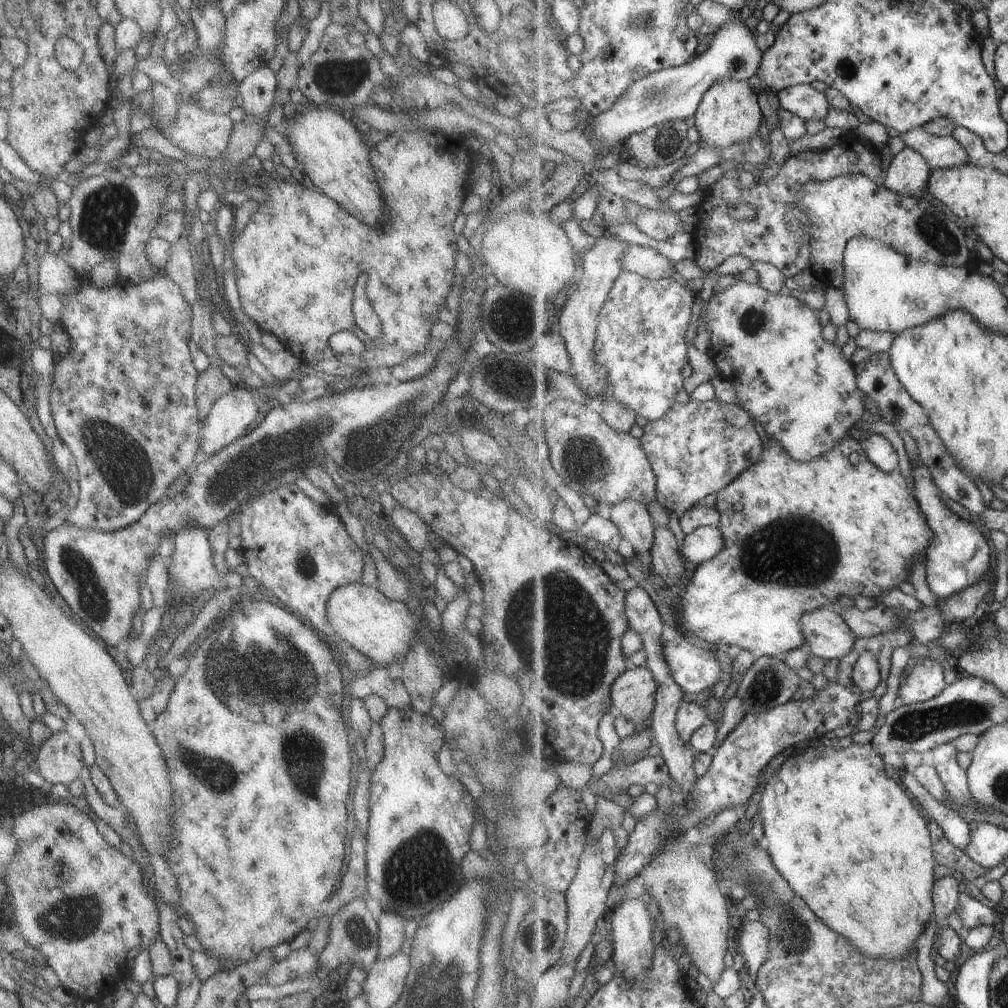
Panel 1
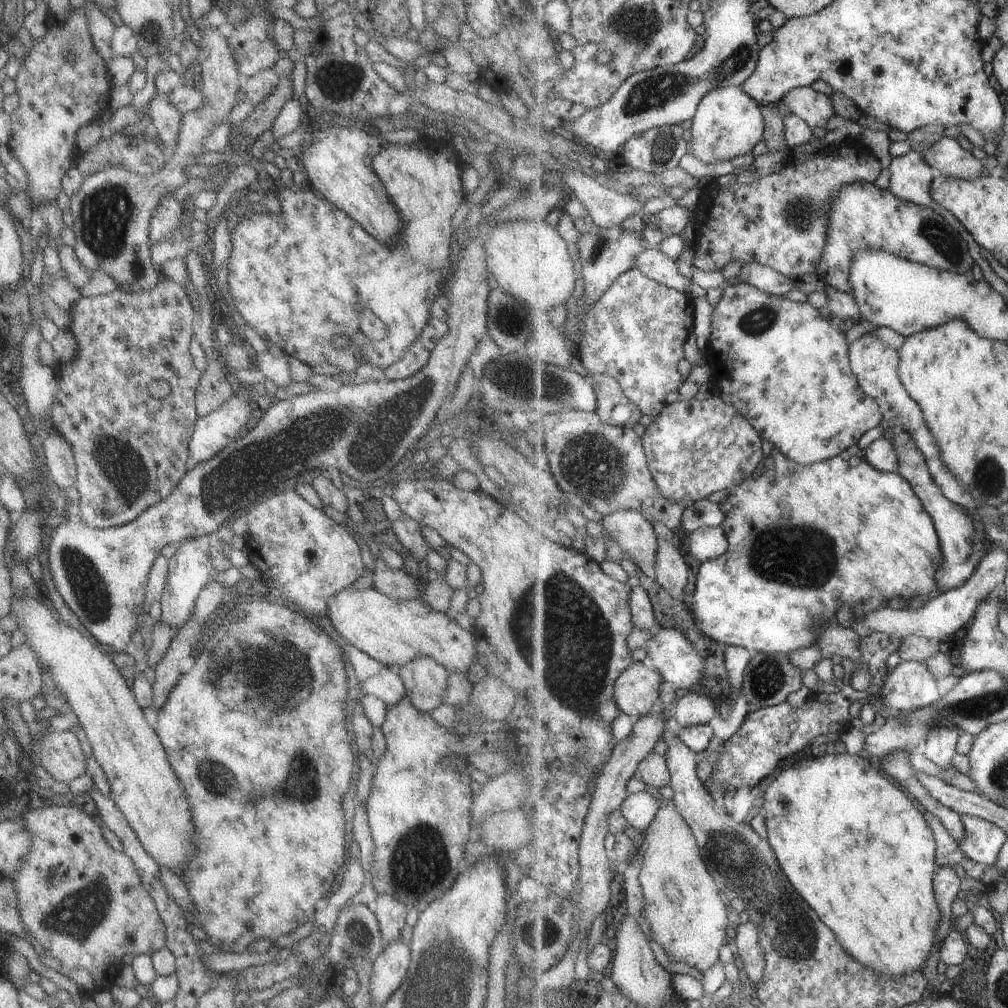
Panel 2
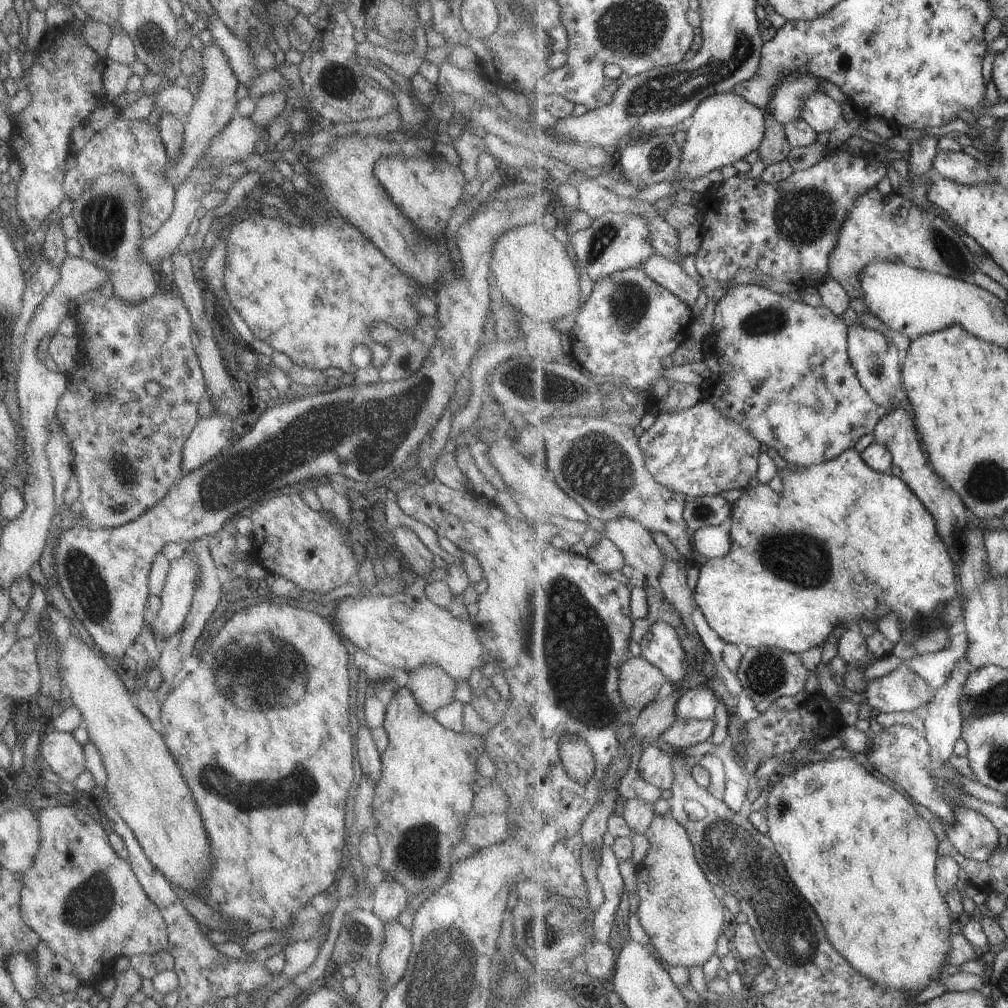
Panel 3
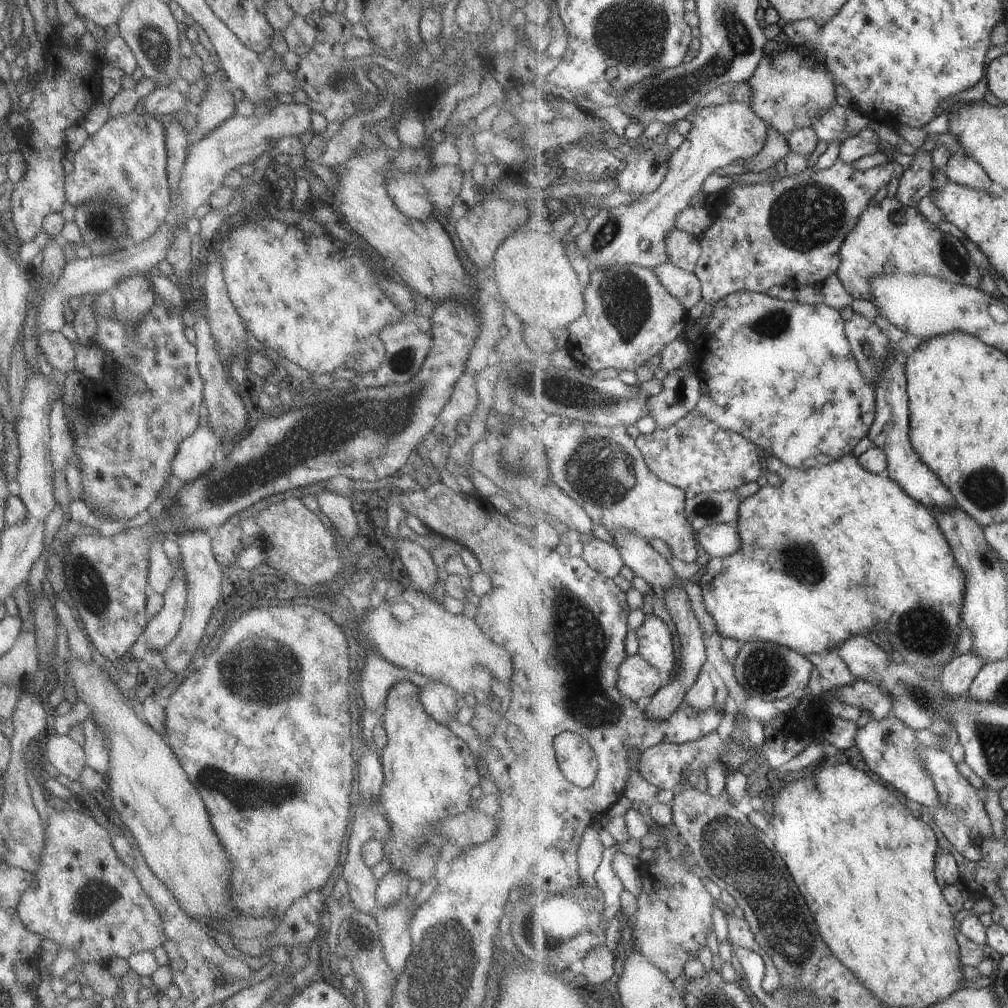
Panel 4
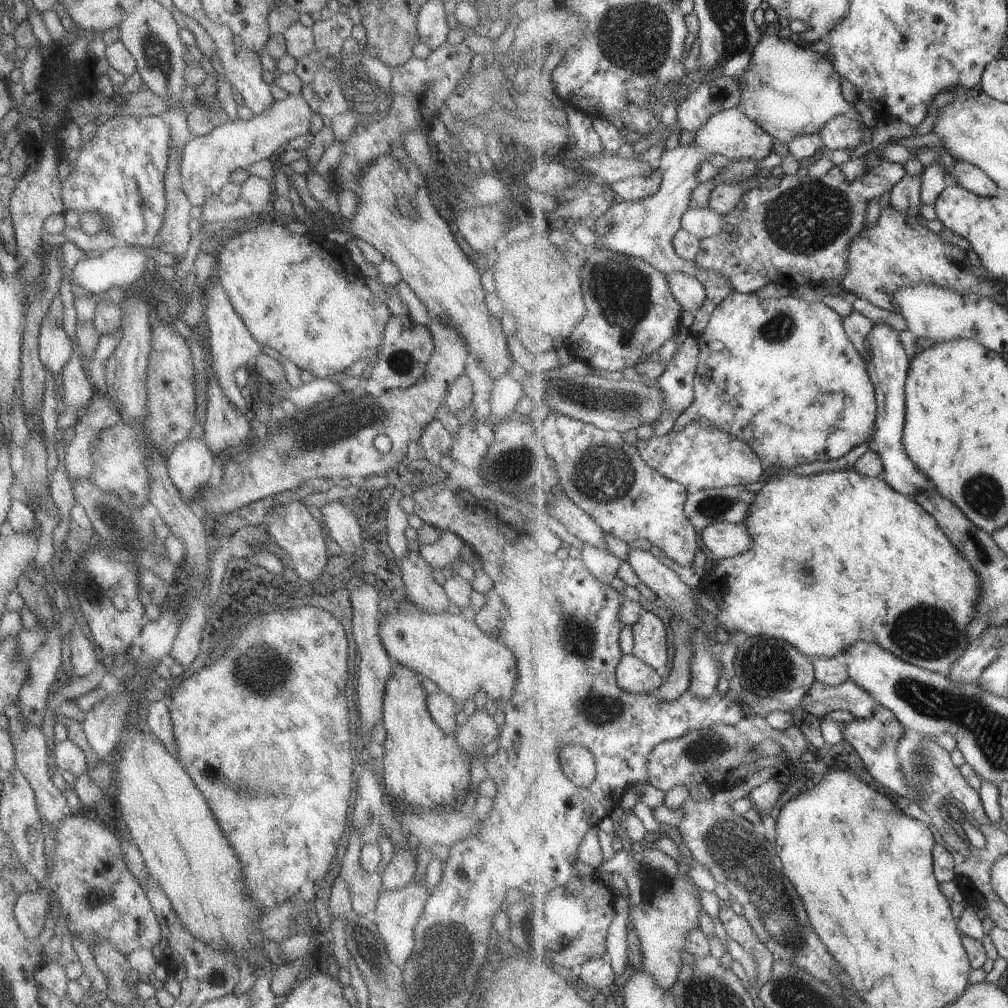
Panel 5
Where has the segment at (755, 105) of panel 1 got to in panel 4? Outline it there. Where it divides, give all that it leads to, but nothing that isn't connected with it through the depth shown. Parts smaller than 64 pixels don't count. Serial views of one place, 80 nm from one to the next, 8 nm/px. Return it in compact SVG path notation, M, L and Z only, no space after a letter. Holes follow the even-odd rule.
M723 102L699 108L690 118L692 128L682 145L671 156L671 168L663 185L643 199L627 206L611 207L594 213L587 230L574 242L588 263L589 270L625 266L625 264L657 268L670 262L667 254L667 236L676 228L677 216L691 206L693 196L701 191L707 176L735 160L756 157L767 143L768 125L749 104Z

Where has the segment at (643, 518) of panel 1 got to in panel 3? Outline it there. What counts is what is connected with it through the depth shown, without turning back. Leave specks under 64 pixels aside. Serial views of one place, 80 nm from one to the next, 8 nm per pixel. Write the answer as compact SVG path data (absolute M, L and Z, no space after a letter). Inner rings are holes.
M629 517L613 519L612 521L604 522L604 524L605 526L601 532L601 536L597 536L597 540L607 538L611 542L614 542L618 550L623 553L627 565L637 569L639 576L646 578L649 583L658 585L659 578L666 567L666 558L663 556L661 548L655 544L653 533L640 522Z

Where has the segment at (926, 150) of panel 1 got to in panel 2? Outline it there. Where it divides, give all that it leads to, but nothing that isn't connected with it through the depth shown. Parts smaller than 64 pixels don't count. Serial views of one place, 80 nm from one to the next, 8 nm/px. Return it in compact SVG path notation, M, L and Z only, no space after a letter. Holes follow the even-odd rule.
M943 137L924 154L929 166L936 168L947 177L974 181L986 174L985 167L971 152L963 150L953 137Z

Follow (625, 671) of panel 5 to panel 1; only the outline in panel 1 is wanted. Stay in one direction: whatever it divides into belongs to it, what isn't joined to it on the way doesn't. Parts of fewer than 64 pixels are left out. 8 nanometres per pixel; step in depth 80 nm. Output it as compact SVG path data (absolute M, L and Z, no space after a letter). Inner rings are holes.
M633 666L627 669L612 684L610 693L614 713L623 715L637 727L653 718L658 683L649 667Z

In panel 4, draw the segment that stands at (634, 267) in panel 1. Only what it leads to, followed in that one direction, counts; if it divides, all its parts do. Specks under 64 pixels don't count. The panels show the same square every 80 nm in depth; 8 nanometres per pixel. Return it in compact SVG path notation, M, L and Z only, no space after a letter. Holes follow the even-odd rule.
M671 262L659 264L653 270L659 276L663 286L682 302L682 306L685 306L687 311L695 308L703 299L702 285L694 272L682 270Z

